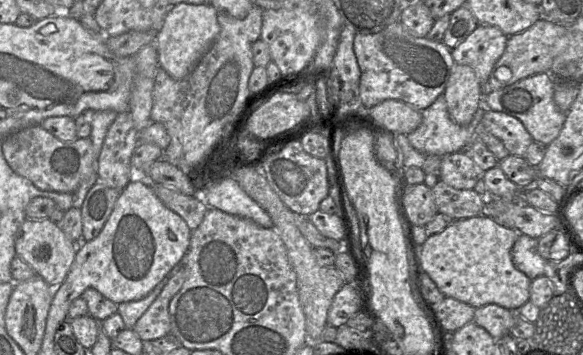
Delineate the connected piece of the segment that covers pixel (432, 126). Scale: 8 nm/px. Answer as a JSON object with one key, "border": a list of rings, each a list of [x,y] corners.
{"border":[[[444,93],[421,111],[422,122],[413,132],[407,134],[410,144],[427,155],[443,157],[463,151],[475,138],[475,129],[486,108],[482,105],[466,126],[455,123],[448,112]]]}

